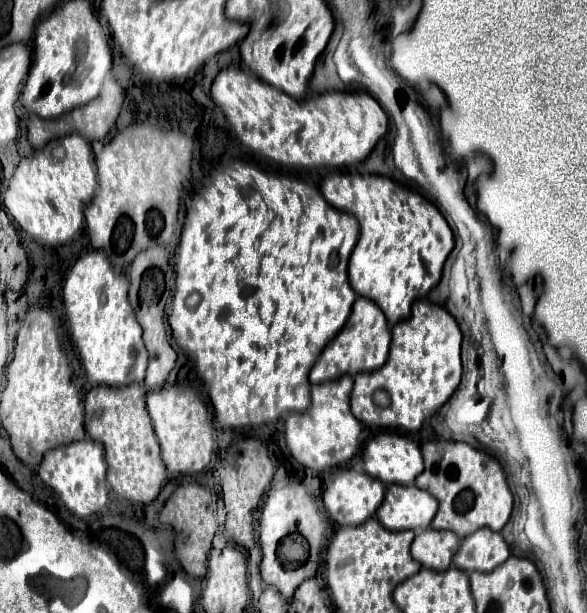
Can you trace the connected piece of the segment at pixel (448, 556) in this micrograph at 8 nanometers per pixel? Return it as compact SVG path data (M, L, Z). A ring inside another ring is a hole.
M427 529L423 533L417 533L411 545L411 555L427 569L445 571L449 569L457 549L459 549L459 537L455 533Z

